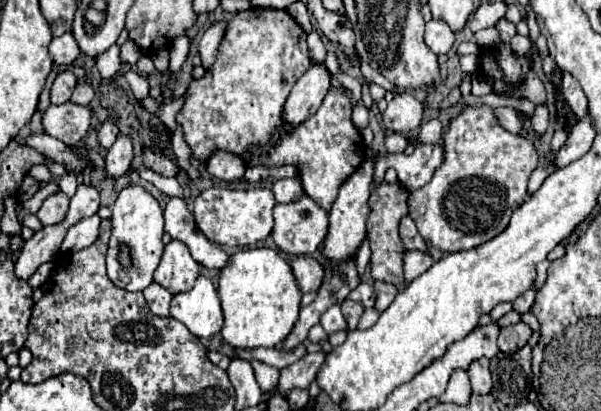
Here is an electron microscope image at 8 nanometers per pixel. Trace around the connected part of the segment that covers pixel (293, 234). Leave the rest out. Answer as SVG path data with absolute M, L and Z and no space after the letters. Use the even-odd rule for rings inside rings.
M306 194L298 202L274 206L272 238L286 254L312 254L326 238L328 212Z

